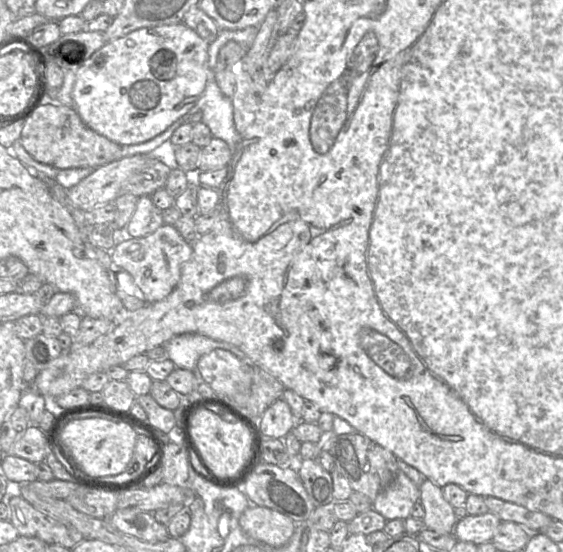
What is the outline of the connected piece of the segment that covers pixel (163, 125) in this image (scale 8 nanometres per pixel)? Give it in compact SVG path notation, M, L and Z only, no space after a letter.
M183 22L141 28L109 41L75 72L73 107L90 129L120 146L147 142L187 114L203 94L208 80L213 78L213 69L209 66L209 45Z

